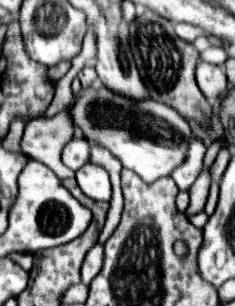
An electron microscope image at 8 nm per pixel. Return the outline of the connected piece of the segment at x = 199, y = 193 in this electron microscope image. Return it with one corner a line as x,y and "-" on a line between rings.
204,170
198,176
198,180
192,184
192,188
188,190
190,192
190,204
188,204
188,210
186,210
188,218
204,210
204,204
206,204
206,198
208,198
208,188
210,188
210,176
208,176
208,170

